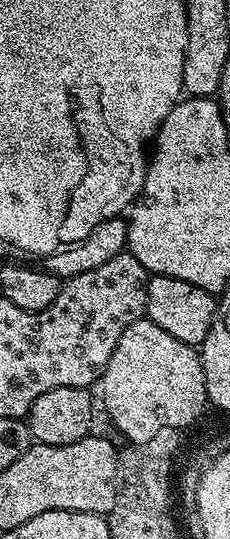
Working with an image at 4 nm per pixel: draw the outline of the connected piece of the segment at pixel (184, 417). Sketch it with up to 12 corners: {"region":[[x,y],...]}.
{"region":[[130,323],[100,376],[132,443],[209,404],[199,352]]}

